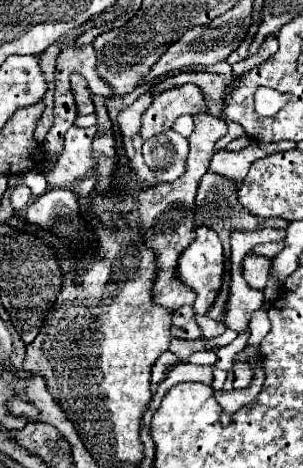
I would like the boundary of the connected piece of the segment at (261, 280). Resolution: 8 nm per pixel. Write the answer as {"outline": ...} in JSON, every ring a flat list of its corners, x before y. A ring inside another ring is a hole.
{"outline":[[249,253,243,261,243,275,247,277,247,283,255,289,265,289,265,269,271,269,271,259]]}

